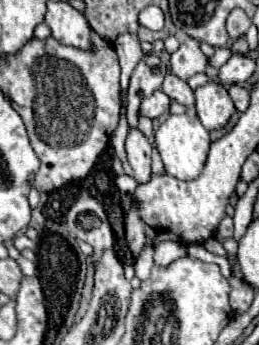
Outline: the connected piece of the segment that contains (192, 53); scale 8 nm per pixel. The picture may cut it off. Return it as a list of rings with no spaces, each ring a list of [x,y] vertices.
[[[187,37],[181,47],[171,55],[171,71],[179,79],[187,81],[195,73],[203,73],[207,67],[207,57],[199,49],[199,41]]]

